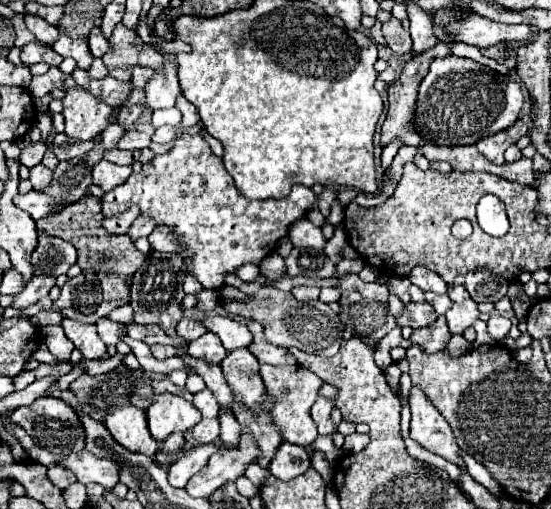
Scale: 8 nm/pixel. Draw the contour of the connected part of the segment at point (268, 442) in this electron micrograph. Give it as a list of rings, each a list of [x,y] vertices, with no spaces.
[[[238,348],[238,350],[230,350],[230,352],[226,354],[226,358],[220,362],[220,368],[222,368],[222,372],[224,372],[230,388],[232,388],[234,394],[236,394],[232,412],[234,412],[236,420],[240,422],[242,430],[252,434],[252,438],[254,438],[254,442],[256,442],[256,446],[258,446],[258,450],[260,450],[256,462],[258,462],[262,468],[266,468],[266,466],[270,464],[276,448],[280,446],[282,436],[280,436],[278,430],[272,430],[272,416],[270,416],[270,414],[260,414],[260,406],[258,406],[258,404],[266,402],[268,398],[266,398],[264,382],[262,382],[260,374],[258,374],[258,360],[256,360],[246,348]]]

